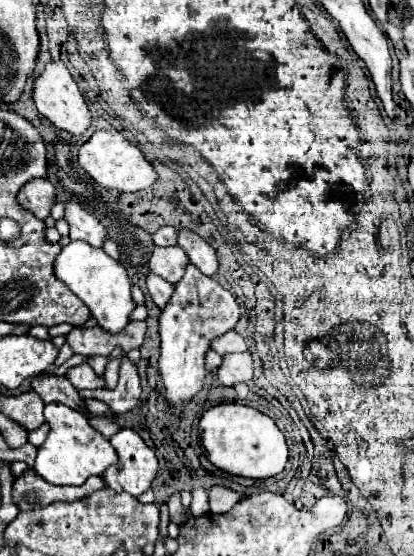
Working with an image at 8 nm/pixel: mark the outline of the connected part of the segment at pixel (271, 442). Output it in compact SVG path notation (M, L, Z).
M219 404L207 410L199 422L201 440L207 452L207 460L233 476L245 478L271 478L283 472L287 464L287 444L275 422L255 408L241 404Z

